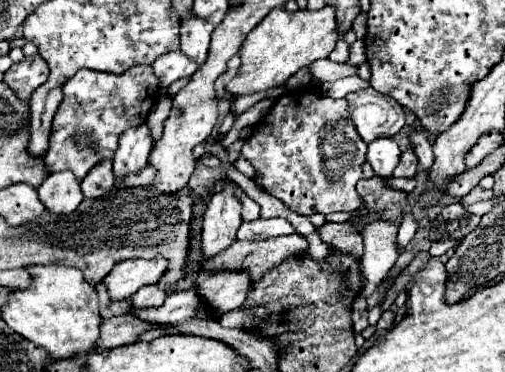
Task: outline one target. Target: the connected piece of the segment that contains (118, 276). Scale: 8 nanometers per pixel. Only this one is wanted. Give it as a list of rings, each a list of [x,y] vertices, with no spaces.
[[[155,257],[151,261],[129,259],[125,263],[117,263],[117,267],[113,267],[113,271],[101,283],[107,287],[111,299],[123,301],[135,295],[139,287],[157,283],[167,269],[169,261],[163,257]]]

